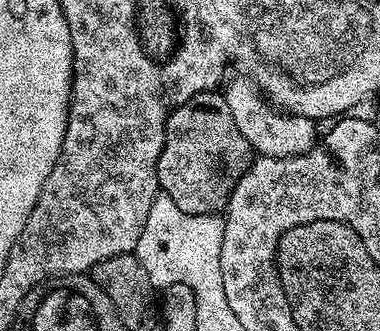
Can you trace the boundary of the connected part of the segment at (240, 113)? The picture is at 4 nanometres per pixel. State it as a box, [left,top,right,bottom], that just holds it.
[224,77,320,158]

